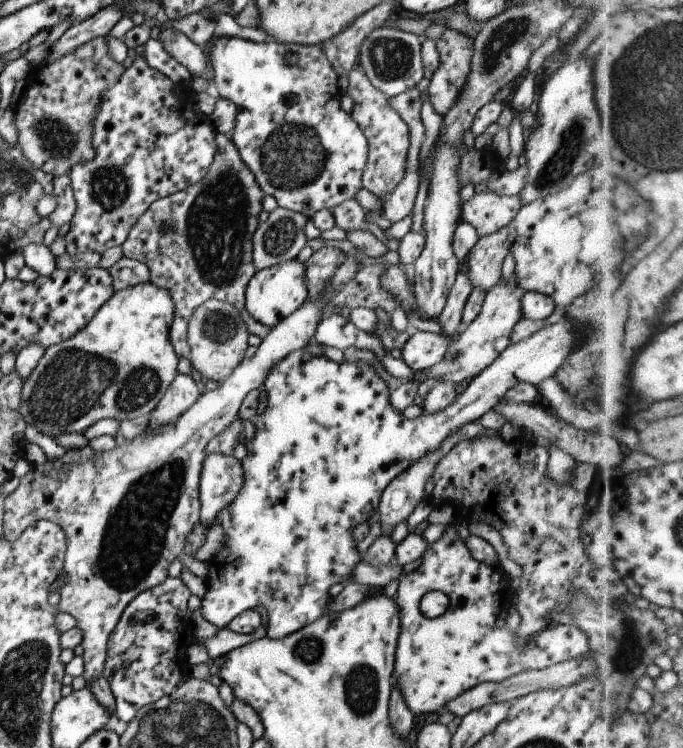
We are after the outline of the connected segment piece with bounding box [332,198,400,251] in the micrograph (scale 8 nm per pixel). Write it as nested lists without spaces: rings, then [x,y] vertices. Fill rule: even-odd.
[[[351,198],[338,204],[333,208],[334,222],[336,226],[345,231],[349,230],[366,230],[374,234],[374,236],[382,241],[389,250],[397,251],[400,242],[396,239],[388,237],[388,232],[384,232],[377,224],[368,223],[365,221],[365,211],[362,206]]]

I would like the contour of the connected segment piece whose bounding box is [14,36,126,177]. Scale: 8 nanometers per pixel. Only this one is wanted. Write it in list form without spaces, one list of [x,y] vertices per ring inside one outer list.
[[[105,36],[93,38],[68,56],[48,66],[33,66],[24,80],[26,89],[14,113],[18,146],[34,168],[52,176],[69,175],[76,164],[94,158],[92,122],[104,90],[116,84],[126,70],[108,54]]]

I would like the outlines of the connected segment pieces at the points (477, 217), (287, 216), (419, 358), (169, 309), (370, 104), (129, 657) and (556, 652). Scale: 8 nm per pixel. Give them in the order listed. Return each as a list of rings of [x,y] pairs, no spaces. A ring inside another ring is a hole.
[[[476,192],[461,206],[462,220],[474,226],[478,236],[490,236],[506,228],[518,214],[522,202],[518,195],[500,196],[495,192]]]
[[[279,206],[270,213],[268,220],[260,222],[253,234],[253,262],[257,270],[296,259],[308,244],[304,233],[304,226],[308,220],[309,218],[302,214]]]
[[[418,331],[402,344],[401,358],[412,370],[426,370],[444,358],[450,340],[440,333]]]
[[[147,281],[114,291],[86,328],[70,340],[45,348],[38,365],[22,383],[22,406],[18,412],[24,422],[34,426],[40,434],[56,439],[70,432],[80,434],[102,419],[122,421],[149,416],[179,373],[179,358],[169,338],[172,322],[174,302],[166,288]]]
[[[355,67],[348,77],[349,84],[346,92],[354,100],[351,115],[362,129],[369,146],[367,164],[361,178],[362,186],[377,197],[385,199],[398,188],[398,184],[406,176],[406,162],[408,162],[410,150],[408,125],[400,114],[388,104],[388,97],[368,80],[366,73],[361,68]]]
[[[166,577],[160,584],[138,593],[126,606],[107,642],[103,676],[110,683],[116,716],[128,724],[142,707],[160,700],[180,686],[190,671],[187,648],[192,641],[188,612],[188,586],[180,577]]]
[[[453,523],[446,525],[446,532],[436,542],[428,545],[426,552],[422,554],[421,565],[400,578],[395,600],[400,610],[398,616],[401,627],[392,676],[396,676],[396,686],[400,688],[402,698],[414,716],[440,713],[451,700],[478,684],[502,682],[522,670],[542,670],[566,660],[585,656],[591,650],[588,637],[582,630],[572,625],[556,623],[536,634],[524,648],[518,646],[516,634],[506,626],[506,617],[512,606],[516,587],[490,565],[476,562],[472,558]],[[432,591],[446,594],[450,604],[442,616],[426,618],[420,612],[420,600],[424,594]]]

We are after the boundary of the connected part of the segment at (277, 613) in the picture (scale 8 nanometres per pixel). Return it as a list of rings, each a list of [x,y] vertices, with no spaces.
[[[565,318],[562,322],[557,322],[556,324],[542,328],[540,332],[536,332],[536,334],[533,334],[530,338],[522,342],[511,344],[488,368],[484,368],[476,378],[473,378],[468,383],[464,392],[457,396],[450,406],[447,406],[440,412],[436,412],[436,414],[423,414],[413,420],[408,420],[402,413],[396,412],[392,408],[390,404],[391,389],[378,372],[374,370],[373,364],[364,361],[356,362],[356,364],[346,362],[339,364],[328,359],[326,356],[310,356],[310,352],[306,352],[306,349],[290,352],[284,360],[280,360],[278,364],[274,364],[274,368],[270,368],[268,376],[264,378],[263,387],[268,394],[268,406],[266,406],[264,414],[256,416],[253,420],[254,428],[256,428],[254,438],[245,442],[247,455],[241,460],[242,468],[244,468],[244,486],[238,492],[238,496],[228,506],[225,506],[218,512],[216,523],[224,528],[226,538],[224,538],[224,548],[218,550],[207,561],[208,570],[206,570],[205,577],[207,590],[201,598],[200,612],[202,612],[202,616],[208,622],[214,624],[214,626],[223,629],[227,628],[230,622],[232,622],[232,619],[236,618],[241,612],[256,608],[256,606],[264,606],[270,619],[269,635],[272,640],[282,640],[282,638],[298,632],[298,630],[304,628],[307,624],[312,624],[312,622],[318,620],[324,613],[330,610],[332,598],[328,593],[330,586],[348,583],[350,576],[354,574],[356,564],[360,560],[363,560],[363,554],[358,553],[358,548],[356,548],[357,540],[354,540],[352,532],[358,524],[372,518],[372,514],[378,509],[382,492],[384,492],[387,484],[390,484],[398,474],[402,474],[404,470],[408,470],[414,462],[418,462],[424,456],[436,452],[440,448],[440,444],[448,438],[450,432],[460,430],[464,424],[473,423],[480,416],[486,414],[488,410],[492,410],[504,398],[504,395],[510,390],[511,386],[525,382],[538,387],[538,384],[542,380],[550,378],[550,376],[556,376],[556,372],[562,366],[562,362],[566,360],[566,356],[577,345],[580,333],[584,333],[584,331],[580,331],[578,326],[574,326],[573,322]]]

